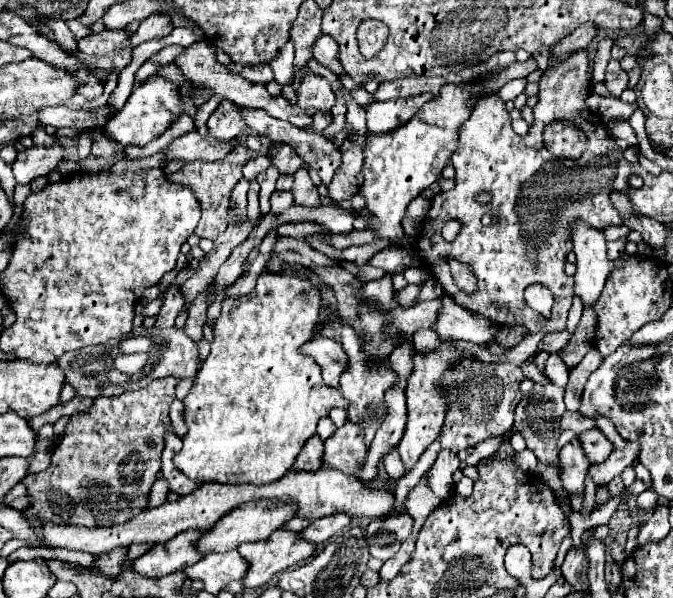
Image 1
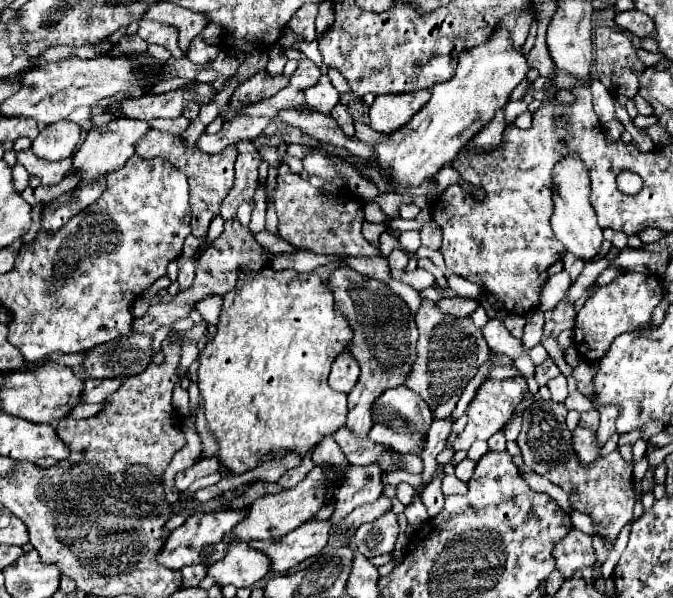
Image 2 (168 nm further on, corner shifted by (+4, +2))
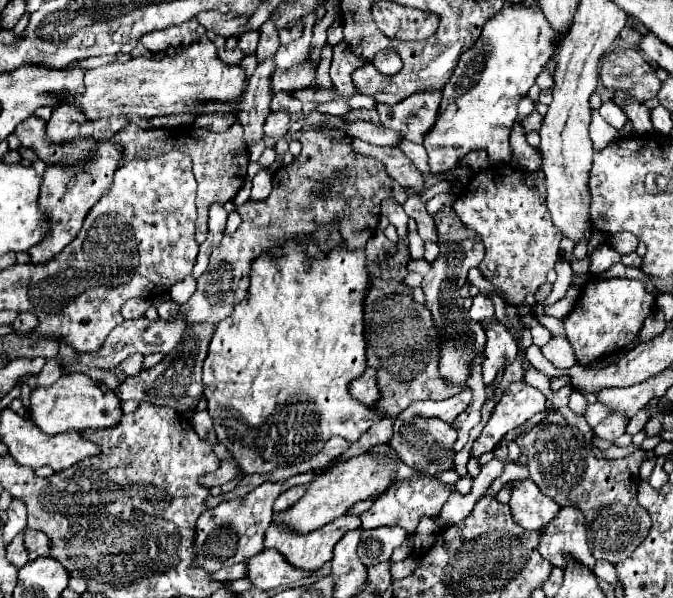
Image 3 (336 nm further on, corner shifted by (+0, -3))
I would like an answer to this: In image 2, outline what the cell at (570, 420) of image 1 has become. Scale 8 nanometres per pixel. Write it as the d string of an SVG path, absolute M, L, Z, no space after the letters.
M592 410L592 412L584 412L582 416L580 416L580 422L578 422L578 426L582 426L582 428L588 428L588 430L596 430L598 428L598 410Z

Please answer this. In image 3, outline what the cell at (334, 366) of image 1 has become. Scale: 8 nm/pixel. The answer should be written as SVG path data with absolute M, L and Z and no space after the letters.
M368 367L366 373L364 373L360 379L356 379L356 381L350 383L350 395L352 395L356 401L364 403L364 405L374 405L374 403L378 403L380 391L378 391L378 385L376 385L376 375L374 375L372 367Z

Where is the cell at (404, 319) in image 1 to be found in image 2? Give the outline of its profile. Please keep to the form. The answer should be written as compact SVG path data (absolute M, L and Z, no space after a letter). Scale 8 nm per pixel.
M460 296L442 298L436 302L436 308L442 310L444 314L450 314L450 316L468 316L472 310L476 310L476 306L478 306L476 300L460 298Z

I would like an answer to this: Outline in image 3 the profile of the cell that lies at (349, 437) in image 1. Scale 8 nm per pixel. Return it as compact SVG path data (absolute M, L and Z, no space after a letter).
M374 279L372 289L366 297L366 353L368 353L368 365L378 371L378 387L382 393L382 399L374 407L380 413L386 413L388 419L394 419L398 413L402 413L412 401L432 399L442 401L458 395L464 387L448 383L440 371L438 371L438 359L440 359L440 331L434 327L434 319L428 311L428 307L414 301L410 287L404 281L396 279Z

